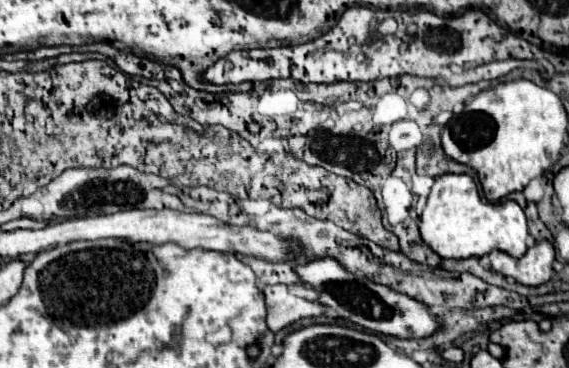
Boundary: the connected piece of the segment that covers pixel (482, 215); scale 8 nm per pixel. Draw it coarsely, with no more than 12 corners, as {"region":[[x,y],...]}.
{"region":[[435,177],[419,229],[443,259],[523,257],[515,201],[485,201],[473,177]]}

